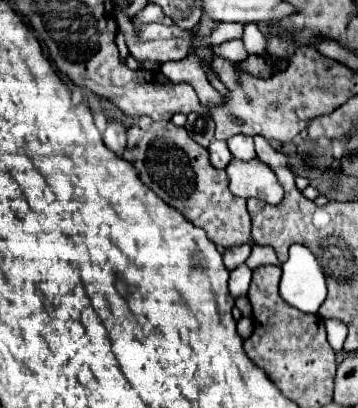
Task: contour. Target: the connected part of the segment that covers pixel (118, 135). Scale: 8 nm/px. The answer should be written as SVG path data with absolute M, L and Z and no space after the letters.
M111 119L111 121L107 121L107 129L103 133L103 141L113 153L121 155L123 149L125 149L125 133L127 133L125 125L121 121Z

